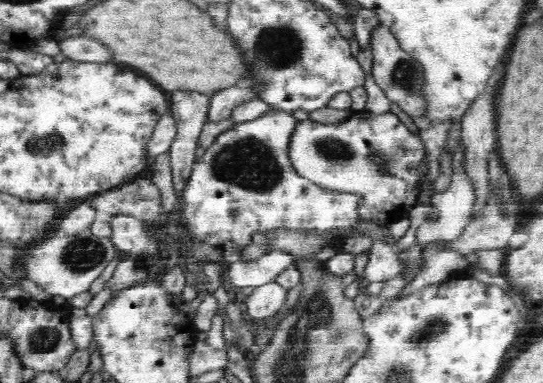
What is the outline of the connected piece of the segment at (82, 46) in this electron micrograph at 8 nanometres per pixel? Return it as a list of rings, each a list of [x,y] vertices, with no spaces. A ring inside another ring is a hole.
[[[89,35],[65,38],[58,41],[60,51],[70,60],[81,60],[89,63],[111,62],[113,52],[107,45],[101,43],[101,39],[91,38]]]

